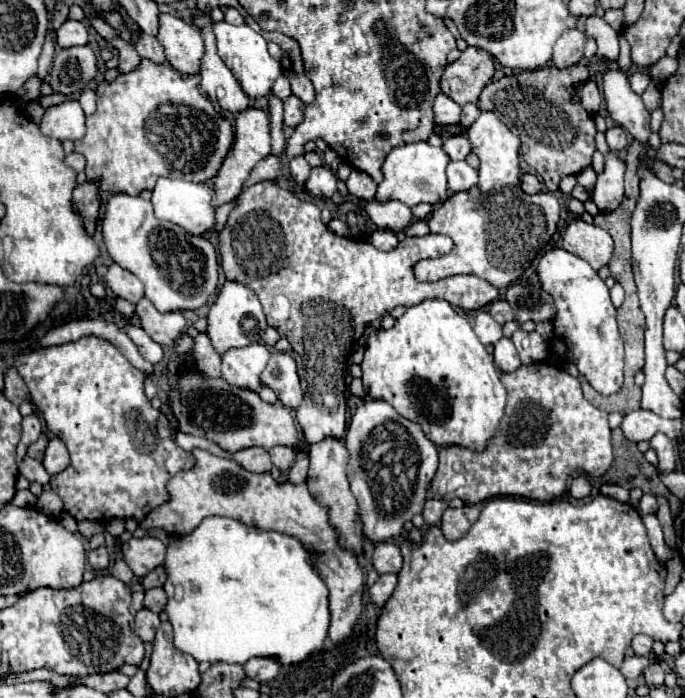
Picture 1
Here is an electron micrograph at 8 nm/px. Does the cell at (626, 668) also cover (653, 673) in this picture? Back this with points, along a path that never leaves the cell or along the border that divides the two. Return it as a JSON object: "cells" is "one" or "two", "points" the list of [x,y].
{"cells":"two","points":[[641,678],[642,673],[645,671],[645,668],[651,663],[651,660]]}

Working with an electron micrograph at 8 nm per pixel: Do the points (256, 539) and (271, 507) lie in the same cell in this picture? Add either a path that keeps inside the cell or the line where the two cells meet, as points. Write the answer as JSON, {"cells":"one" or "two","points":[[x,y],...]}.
{"cells":"two","points":[[224,516],[241,521],[247,526],[287,534],[287,536],[296,538],[299,542]]}

